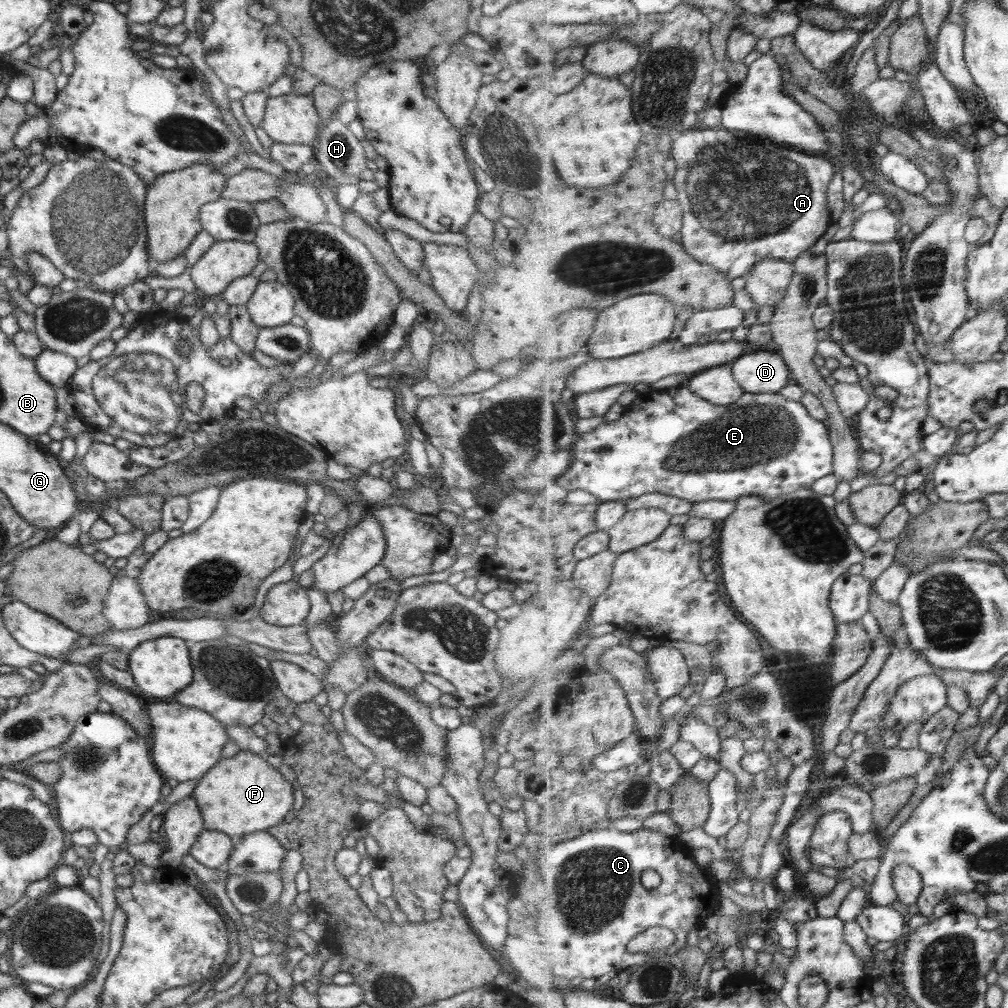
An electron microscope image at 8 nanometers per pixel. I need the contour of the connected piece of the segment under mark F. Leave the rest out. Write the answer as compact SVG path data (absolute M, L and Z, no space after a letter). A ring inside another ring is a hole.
M239 751L232 758L221 758L200 780L192 791L193 797L199 806L206 830L217 830L237 839L248 833L267 831L270 826L280 824L284 816L290 812L294 804L292 785L286 778L266 762L265 756L256 756L250 752Z

